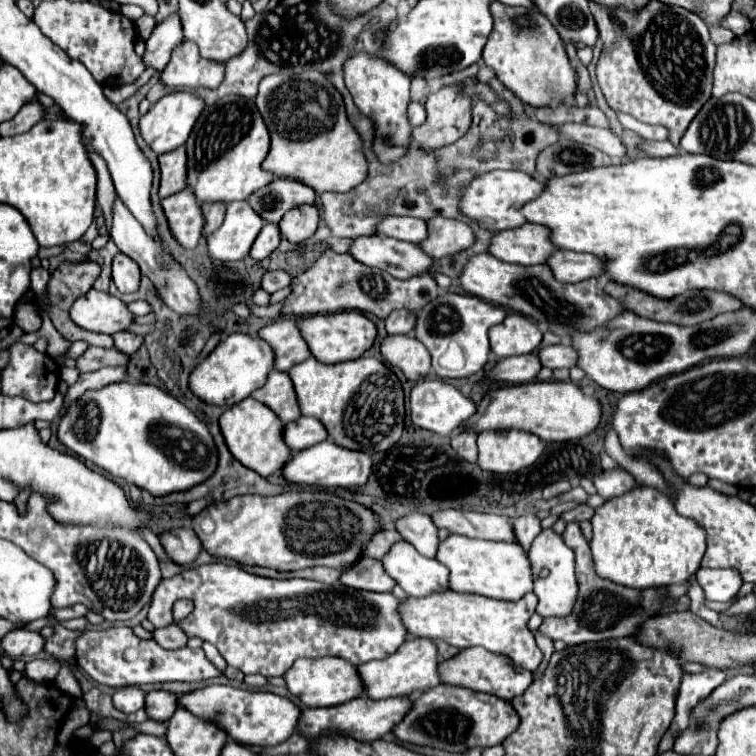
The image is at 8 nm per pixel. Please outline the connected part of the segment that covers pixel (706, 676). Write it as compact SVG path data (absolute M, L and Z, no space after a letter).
M707 668L705 672L683 676L679 696L677 696L677 714L675 714L675 720L671 722L669 732L663 736L663 740L659 744L659 752L673 748L679 732L683 732L689 726L691 712L697 706L697 702L703 700L705 696L709 696L725 680L727 680L727 674L717 668Z

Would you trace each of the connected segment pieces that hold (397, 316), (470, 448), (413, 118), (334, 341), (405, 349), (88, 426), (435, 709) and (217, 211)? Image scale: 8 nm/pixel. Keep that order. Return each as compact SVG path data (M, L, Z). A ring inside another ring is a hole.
M395 310L389 314L387 322L387 334L411 334L415 328L417 314L407 310Z
M457 432L451 436L451 448L459 454L459 458L467 462L477 462L477 434L475 432Z
M411 102L407 116L409 116L409 122L413 126L421 126L425 122L425 108L419 102Z
M337 312L337 314L315 314L299 320L299 330L315 360L323 364L339 364L359 358L375 340L375 324L361 312Z
M387 336L381 342L381 356L389 368L397 368L407 380L423 380L431 372L427 348L411 336Z
M117 382L85 392L59 420L57 438L77 456L155 496L187 490L207 480L217 466L207 426L169 392L143 382Z
M437 684L413 700L411 710L403 720L391 730L399 742L409 742L415 746L429 746L447 752L463 754L471 748L487 748L501 744L519 726L519 716L511 702L501 700L491 694L481 694L465 690L459 686Z
M201 204L201 212L203 212L203 218L205 218L203 238L207 238L211 232L215 232L223 224L225 204Z

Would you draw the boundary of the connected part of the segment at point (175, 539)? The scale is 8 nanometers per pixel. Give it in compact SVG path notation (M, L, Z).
M189 526L175 528L171 532L163 532L161 542L163 542L169 558L173 558L173 562L177 562L177 564L193 564L203 550L201 540Z

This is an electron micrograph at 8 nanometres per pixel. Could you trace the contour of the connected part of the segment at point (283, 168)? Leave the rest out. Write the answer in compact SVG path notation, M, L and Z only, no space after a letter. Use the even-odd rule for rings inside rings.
M303 72L297 76L265 76L259 84L257 94L257 110L261 112L265 126L269 128L271 148L267 158L263 160L263 168L267 172L275 172L279 178L295 178L301 184L309 184L315 192L349 192L357 184L361 184L367 176L367 160L361 150L361 138L355 128L349 124L343 98L339 92L325 92L325 76L319 72Z

